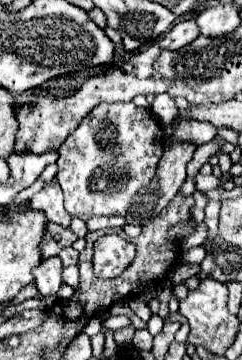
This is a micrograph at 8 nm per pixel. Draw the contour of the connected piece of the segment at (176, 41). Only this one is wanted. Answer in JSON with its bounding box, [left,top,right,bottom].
[159,18,199,50]

